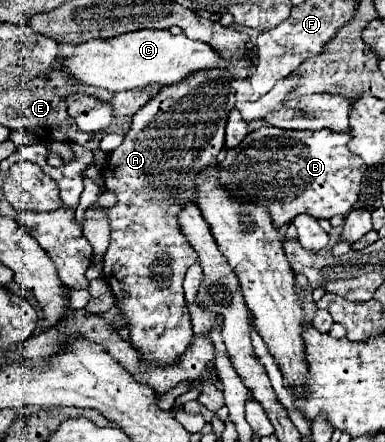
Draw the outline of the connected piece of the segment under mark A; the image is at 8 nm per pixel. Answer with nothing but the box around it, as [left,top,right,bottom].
[104,66,236,364]

